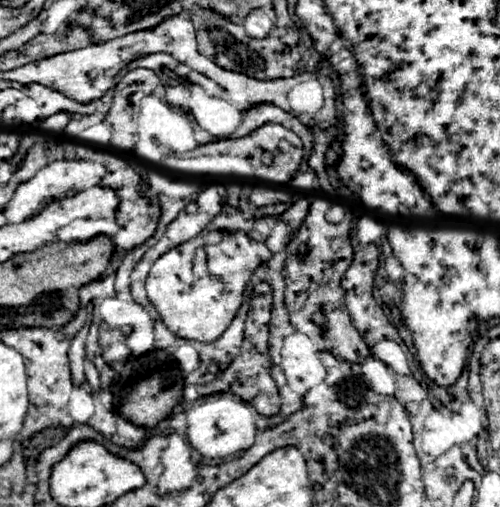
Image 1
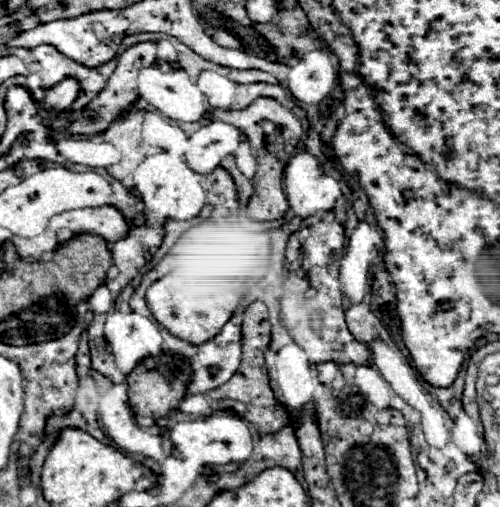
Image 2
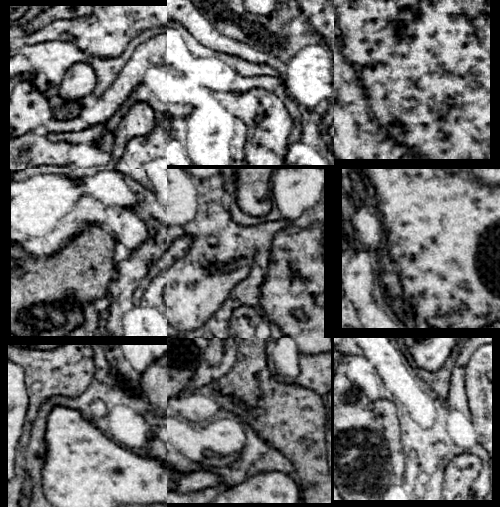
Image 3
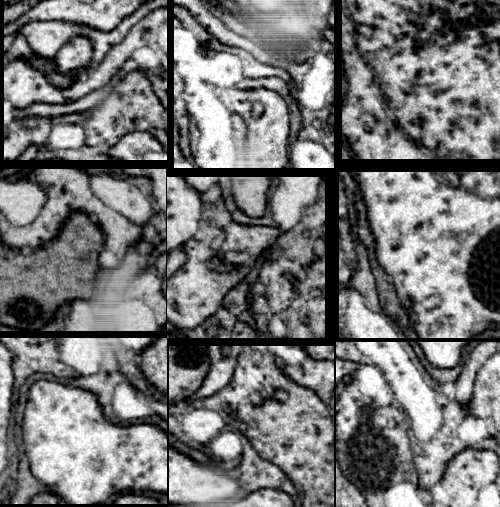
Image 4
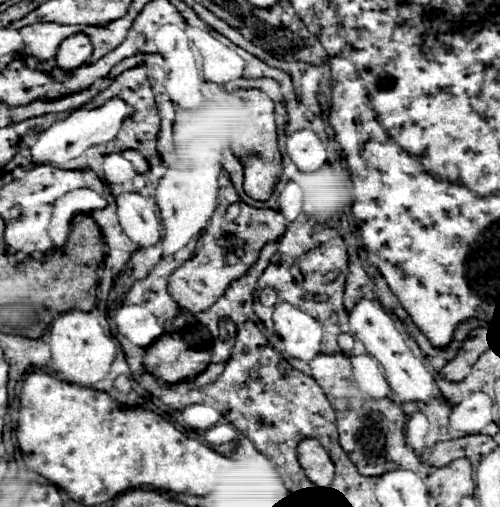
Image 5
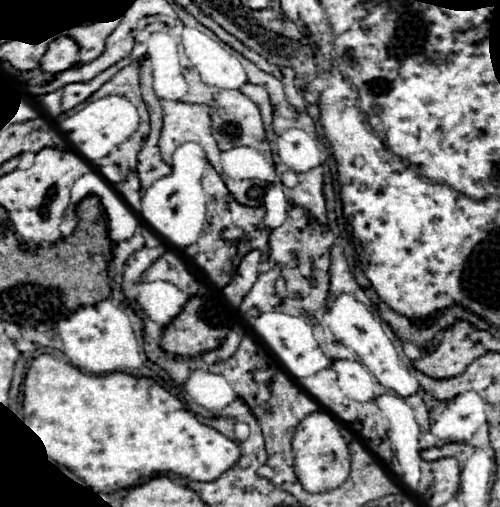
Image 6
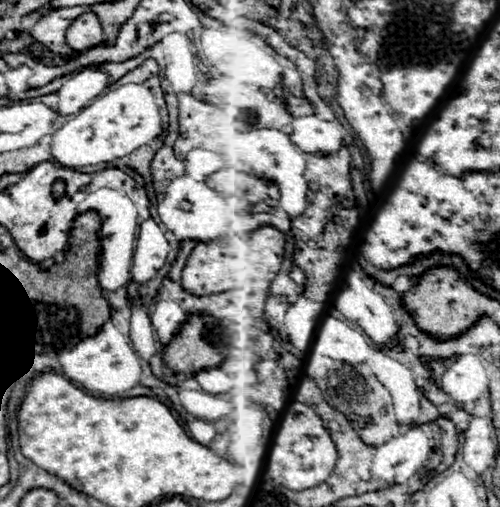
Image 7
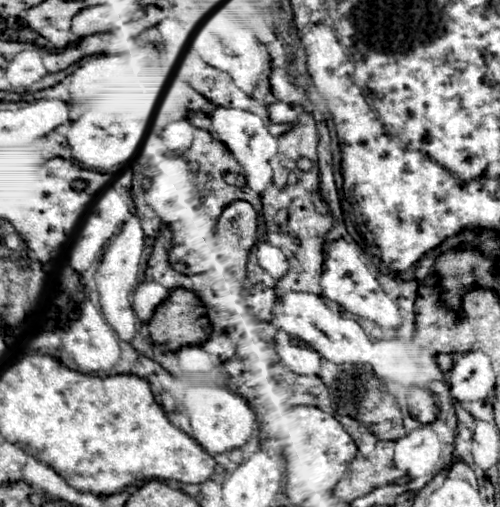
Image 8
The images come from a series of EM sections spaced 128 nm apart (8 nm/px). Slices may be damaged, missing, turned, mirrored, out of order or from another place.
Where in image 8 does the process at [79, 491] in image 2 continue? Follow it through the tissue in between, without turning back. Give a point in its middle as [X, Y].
[101, 435]

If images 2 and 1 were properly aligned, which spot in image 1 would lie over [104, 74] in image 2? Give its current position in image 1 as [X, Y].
[100, 95]

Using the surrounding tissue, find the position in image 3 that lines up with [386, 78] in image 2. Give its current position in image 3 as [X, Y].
[375, 68]

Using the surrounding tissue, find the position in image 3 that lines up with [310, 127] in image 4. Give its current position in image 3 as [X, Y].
[303, 124]

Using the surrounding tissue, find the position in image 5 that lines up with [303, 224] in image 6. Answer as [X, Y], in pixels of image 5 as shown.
[312, 215]

